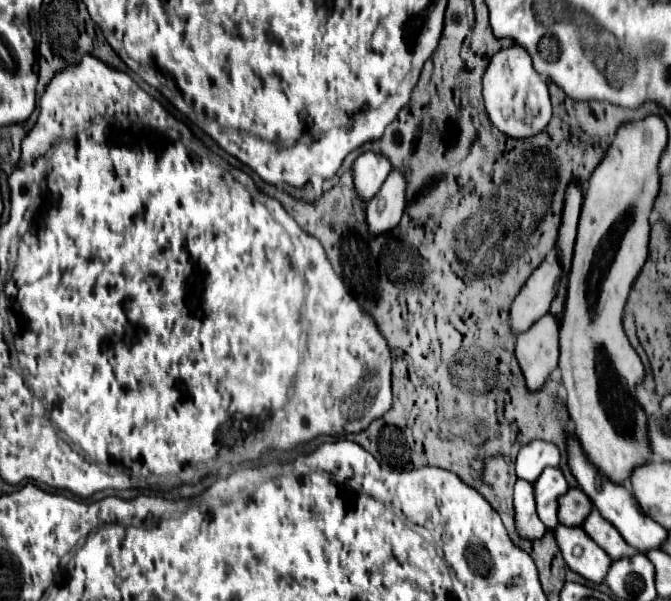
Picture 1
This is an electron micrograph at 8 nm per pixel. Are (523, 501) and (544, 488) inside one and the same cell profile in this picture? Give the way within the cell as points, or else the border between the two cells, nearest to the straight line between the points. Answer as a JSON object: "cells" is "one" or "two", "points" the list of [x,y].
{"cells":"two","points":[[533,483],[536,511],[539,515],[539,518],[541,519],[541,522],[543,522],[543,524],[548,528],[548,531]]}

